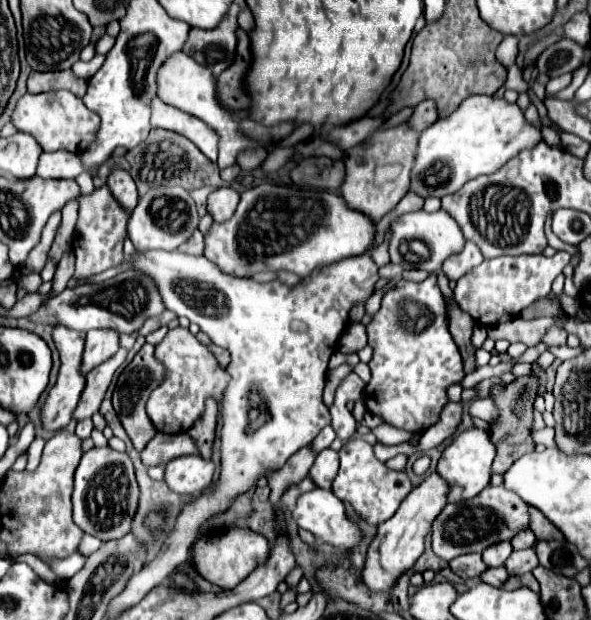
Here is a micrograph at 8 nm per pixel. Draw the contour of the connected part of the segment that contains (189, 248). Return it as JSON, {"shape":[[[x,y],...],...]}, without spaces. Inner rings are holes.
{"shape":[[[196,229],[194,235],[180,247],[180,251],[192,253],[192,255],[202,255],[202,249],[204,249],[204,235],[200,233],[200,229]]]}

